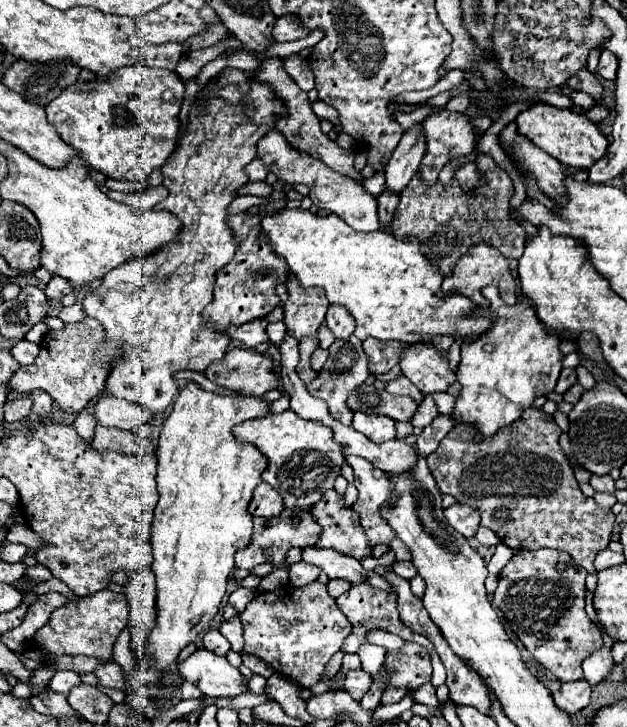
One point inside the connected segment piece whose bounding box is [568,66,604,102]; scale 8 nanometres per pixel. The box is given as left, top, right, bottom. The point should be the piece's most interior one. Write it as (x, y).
(585, 81)

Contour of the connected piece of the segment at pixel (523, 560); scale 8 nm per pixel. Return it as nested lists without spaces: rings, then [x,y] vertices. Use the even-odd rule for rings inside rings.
[[[520,550],[512,556],[512,560],[504,566],[504,570],[498,576],[498,588],[492,594],[492,602],[502,610],[506,622],[510,628],[516,632],[516,636],[522,640],[522,644],[530,650],[534,660],[550,670],[558,680],[570,682],[570,680],[580,680],[582,678],[582,660],[588,658],[594,650],[602,648],[602,632],[600,628],[588,618],[584,610],[584,578],[586,572],[584,568],[570,564],[570,568],[562,574],[556,572],[556,562],[572,562],[572,556],[560,550]]]

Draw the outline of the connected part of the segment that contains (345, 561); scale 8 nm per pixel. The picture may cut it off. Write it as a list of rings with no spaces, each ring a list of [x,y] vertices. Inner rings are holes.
[[[308,546],[302,550],[302,560],[322,568],[328,574],[328,578],[344,578],[350,584],[366,582],[368,570],[356,558],[340,556],[340,552],[334,552],[332,548],[324,550],[324,548]]]

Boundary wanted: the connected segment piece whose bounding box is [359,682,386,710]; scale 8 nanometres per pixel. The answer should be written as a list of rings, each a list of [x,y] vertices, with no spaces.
[[[372,682],[372,688],[359,701],[361,708],[364,708],[364,710],[374,710],[378,706],[378,702],[380,702],[380,696],[382,696],[384,688],[386,688],[384,682]]]

